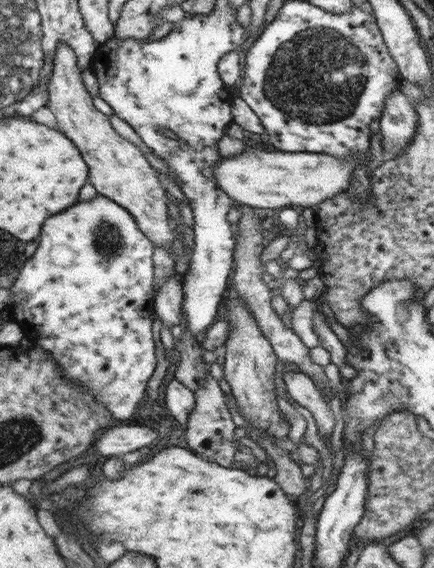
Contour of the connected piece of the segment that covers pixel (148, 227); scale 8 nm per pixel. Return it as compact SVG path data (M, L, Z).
M65 43L59 45L54 57L54 66L48 81L48 100L46 107L57 120L57 127L67 131L67 135L78 144L85 155L89 169L91 169L91 183L102 196L107 196L124 208L137 220L138 227L155 242L155 245L164 247L168 255L173 251L171 242L174 238L174 229L167 225L167 195L165 189L159 185L159 179L149 165L144 153L131 142L119 137L101 111L93 107L93 99L89 97L81 71L75 63L78 56Z

